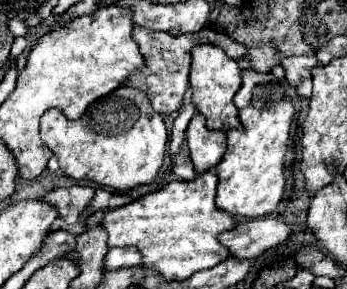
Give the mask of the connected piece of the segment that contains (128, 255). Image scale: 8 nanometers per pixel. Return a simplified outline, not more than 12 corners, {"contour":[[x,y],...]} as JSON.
{"contour":[[134,247],[108,249],[104,269],[144,267]]}

